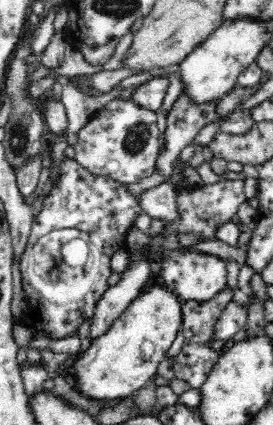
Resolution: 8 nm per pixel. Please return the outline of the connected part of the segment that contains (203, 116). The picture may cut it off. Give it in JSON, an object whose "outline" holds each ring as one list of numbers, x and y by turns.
{"outline":[[179,94,171,110,167,114,167,129,165,131,165,145,161,148,157,158,156,169,170,180,173,174,173,166,178,161,178,156,183,148,189,146,201,128,215,122,219,118,217,114,217,102,194,106,190,104,184,94]]}

